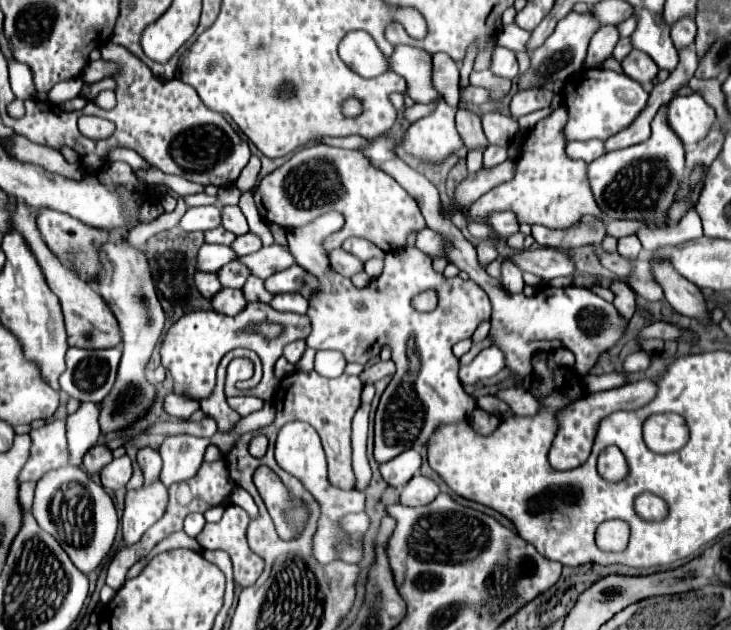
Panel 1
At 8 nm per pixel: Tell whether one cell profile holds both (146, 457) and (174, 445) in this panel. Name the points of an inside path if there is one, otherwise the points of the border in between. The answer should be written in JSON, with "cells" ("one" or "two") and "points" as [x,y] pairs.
{"cells":"two","points":[[157,446],[159,454],[162,458],[162,470],[160,473],[160,479]]}

